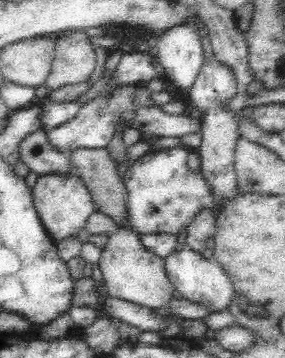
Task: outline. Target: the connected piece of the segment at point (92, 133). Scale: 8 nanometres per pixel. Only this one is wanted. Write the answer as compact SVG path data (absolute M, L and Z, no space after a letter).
M144 84L119 85L112 93L106 91L104 95L100 95L82 105L74 119L68 120L65 124L58 125L51 130L47 129L48 141L50 145L58 147L58 151L67 154L74 149L78 149L78 147L86 149L105 148L114 137L118 122L125 121L126 125L129 125L129 121L140 106L158 106L152 101L151 94L152 92Z

